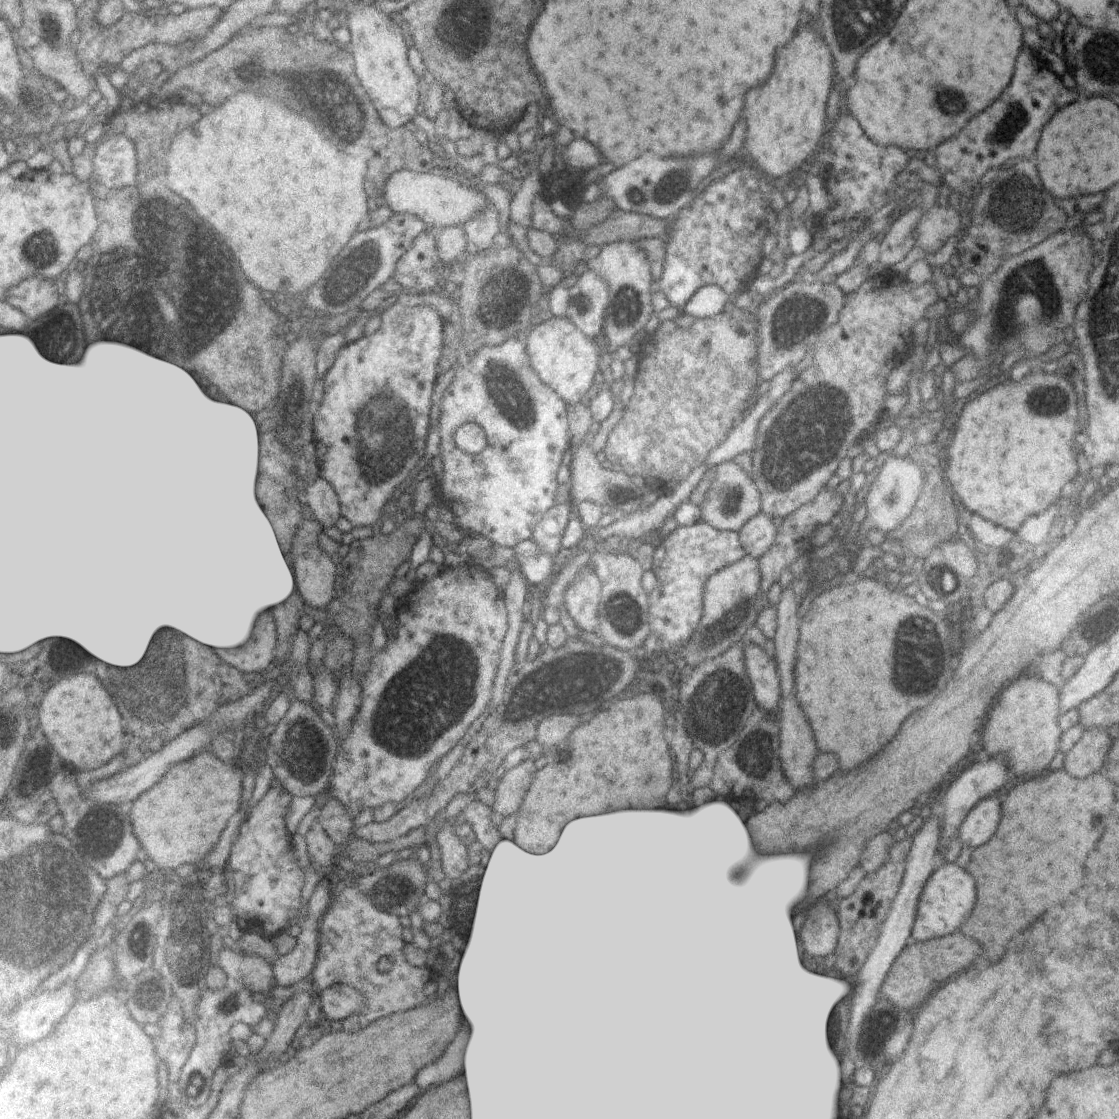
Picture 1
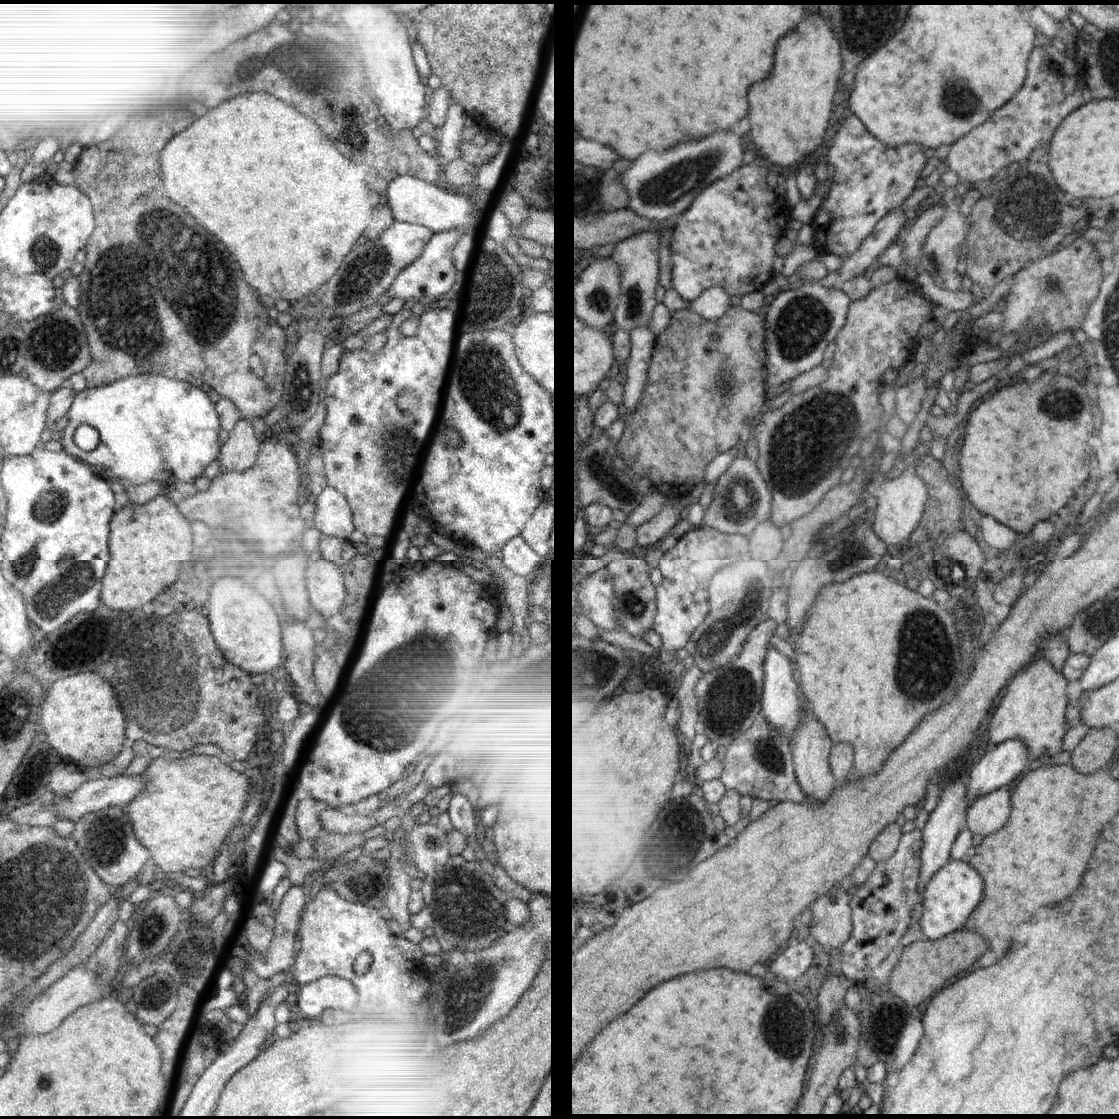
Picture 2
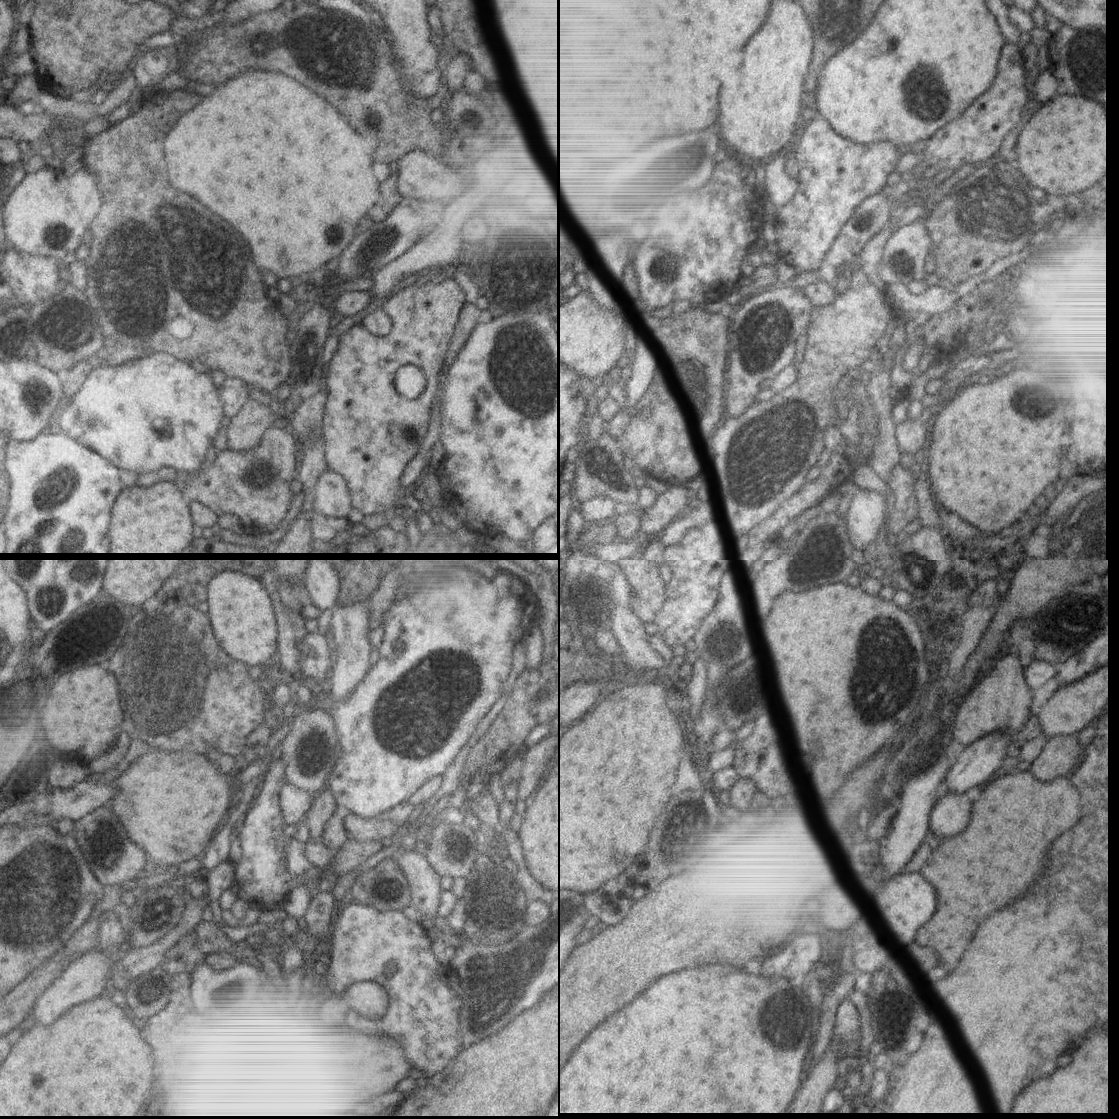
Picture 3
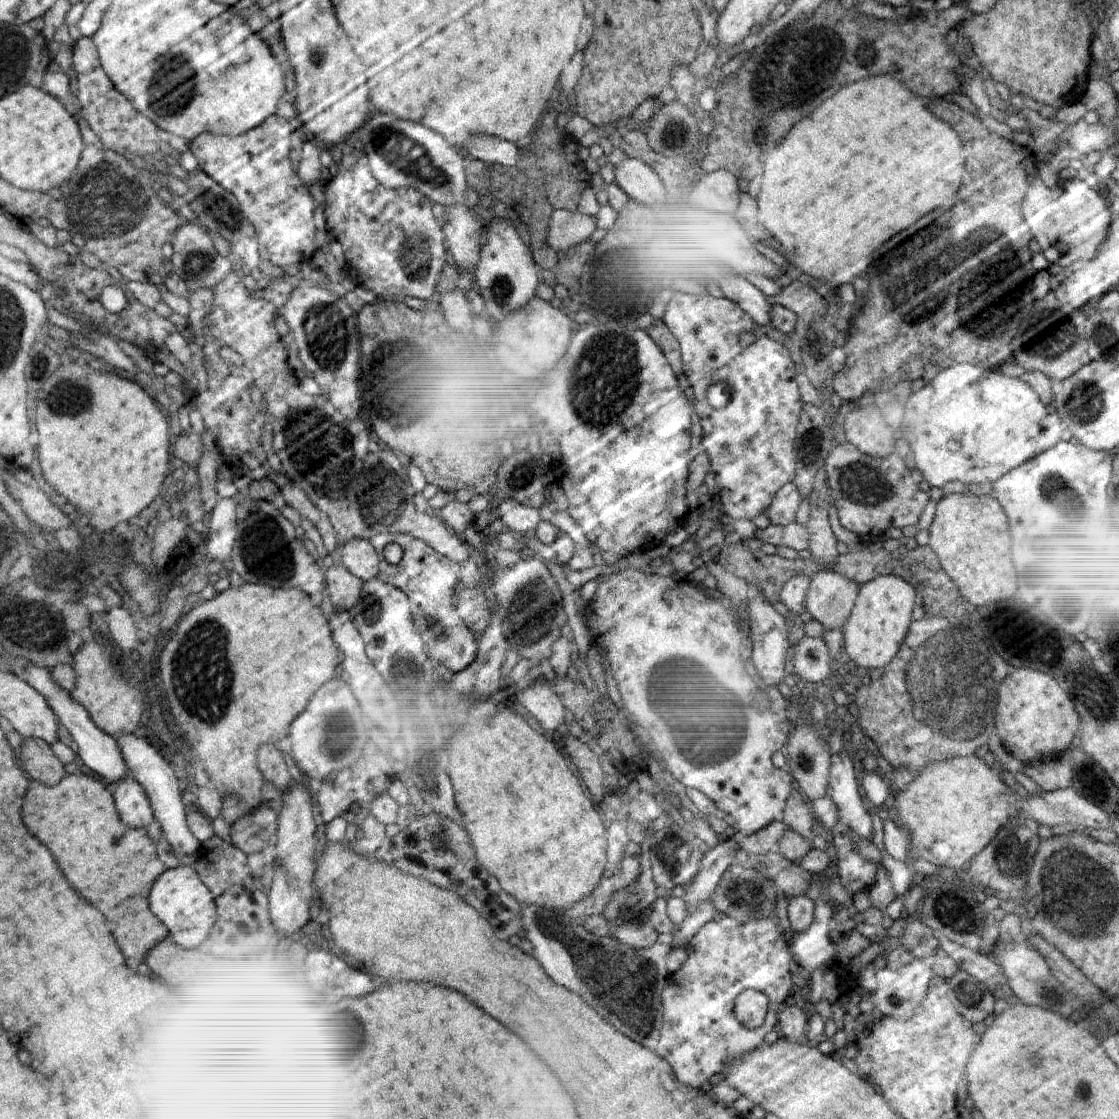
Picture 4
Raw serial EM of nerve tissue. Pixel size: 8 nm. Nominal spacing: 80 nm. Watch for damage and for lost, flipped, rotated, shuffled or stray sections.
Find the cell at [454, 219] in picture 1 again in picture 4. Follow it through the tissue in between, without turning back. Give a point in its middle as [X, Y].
[717, 192]

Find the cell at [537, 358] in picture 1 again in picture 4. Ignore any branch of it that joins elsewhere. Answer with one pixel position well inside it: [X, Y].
[529, 342]

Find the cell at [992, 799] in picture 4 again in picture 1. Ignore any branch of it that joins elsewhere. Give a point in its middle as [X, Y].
[181, 818]

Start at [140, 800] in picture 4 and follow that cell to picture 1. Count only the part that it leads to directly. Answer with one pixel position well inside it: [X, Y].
[979, 824]

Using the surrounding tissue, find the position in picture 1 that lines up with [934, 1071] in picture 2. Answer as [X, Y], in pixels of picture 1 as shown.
[924, 1077]

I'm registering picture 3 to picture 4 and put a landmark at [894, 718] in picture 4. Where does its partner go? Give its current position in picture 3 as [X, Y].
[225, 713]

